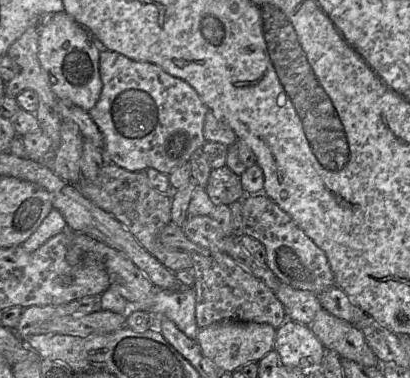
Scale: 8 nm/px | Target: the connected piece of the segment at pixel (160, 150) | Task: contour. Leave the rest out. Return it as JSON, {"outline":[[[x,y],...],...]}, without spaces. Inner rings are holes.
{"outline":[[[106,49],[100,51],[99,74],[102,91],[88,113],[103,136],[105,163],[113,163],[131,172],[152,168],[169,175],[176,167],[187,163],[197,149],[202,148],[205,143],[204,118],[208,109],[188,83],[153,63],[134,61]]]}

